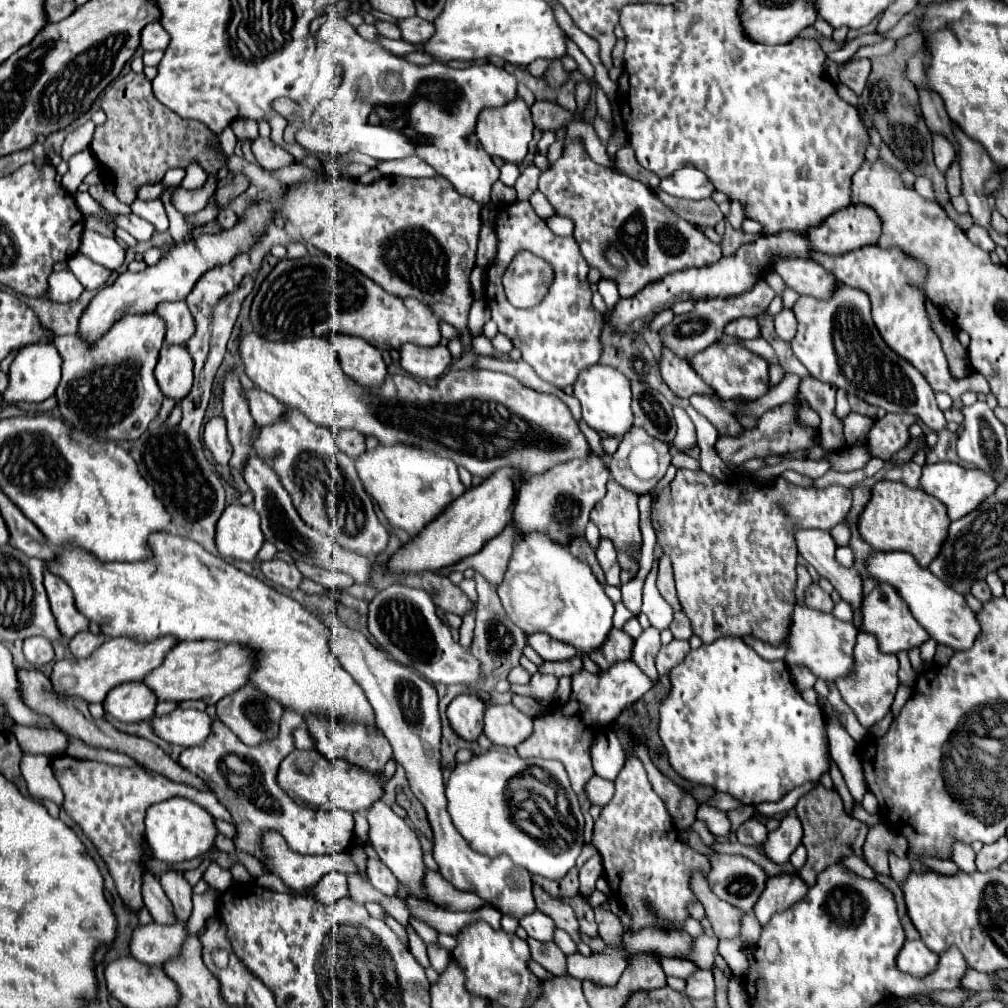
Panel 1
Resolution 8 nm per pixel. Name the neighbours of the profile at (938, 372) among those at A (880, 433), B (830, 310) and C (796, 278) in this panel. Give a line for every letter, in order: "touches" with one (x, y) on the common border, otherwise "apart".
A: apart
B: touches (883, 339)
C: touches (825, 269)

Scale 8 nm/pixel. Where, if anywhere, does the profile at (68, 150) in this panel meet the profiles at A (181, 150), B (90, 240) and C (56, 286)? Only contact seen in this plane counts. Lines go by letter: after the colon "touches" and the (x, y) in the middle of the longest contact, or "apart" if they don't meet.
A: touches (92, 137)
B: apart
C: apart

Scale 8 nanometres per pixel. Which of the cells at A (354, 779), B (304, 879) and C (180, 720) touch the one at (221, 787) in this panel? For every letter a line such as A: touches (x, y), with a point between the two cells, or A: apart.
A: touches (296, 801)
B: touches (288, 845)
C: touches (205, 740)

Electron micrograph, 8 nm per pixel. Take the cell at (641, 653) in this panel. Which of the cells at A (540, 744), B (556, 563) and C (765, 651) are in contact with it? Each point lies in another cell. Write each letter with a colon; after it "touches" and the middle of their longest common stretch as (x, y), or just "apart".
A: touches (642, 671)
B: apart
C: apart

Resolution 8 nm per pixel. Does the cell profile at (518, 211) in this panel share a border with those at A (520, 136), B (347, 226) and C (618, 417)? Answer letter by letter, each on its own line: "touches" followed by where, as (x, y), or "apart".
A: apart
B: touches (539, 376)
C: touches (583, 370)

